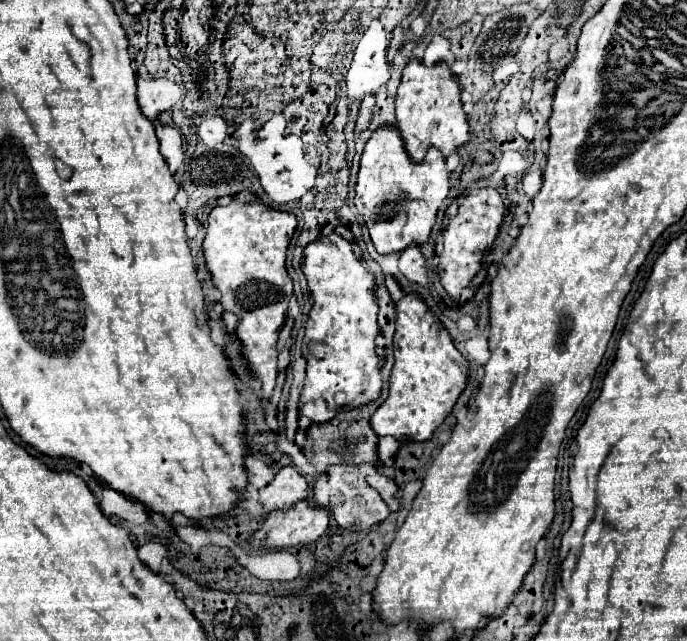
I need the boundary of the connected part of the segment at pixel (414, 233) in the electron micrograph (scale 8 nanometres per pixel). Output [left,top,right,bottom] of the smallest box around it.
[355,126,449,256]

